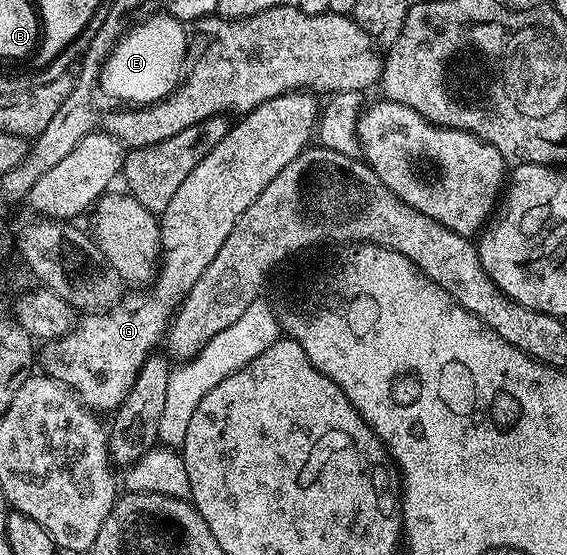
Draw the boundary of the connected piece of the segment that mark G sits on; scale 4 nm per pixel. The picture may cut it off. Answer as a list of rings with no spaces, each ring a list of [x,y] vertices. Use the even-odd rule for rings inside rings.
[[[293,92],[283,94],[269,102],[263,102],[258,108],[249,110],[247,114],[239,119],[240,122],[229,129],[228,135],[216,145],[182,180],[178,187],[178,192],[170,199],[170,204],[166,204],[163,214],[159,215],[160,223],[160,257],[158,259],[158,269],[154,279],[153,286],[147,292],[128,292],[120,299],[117,306],[113,306],[107,312],[99,314],[89,313],[77,321],[74,329],[66,336],[49,341],[44,350],[43,373],[48,377],[58,380],[63,386],[68,386],[75,390],[81,402],[93,412],[108,410],[115,412],[126,400],[142,364],[148,358],[148,355],[161,345],[166,331],[170,325],[170,319],[174,311],[179,307],[185,294],[194,288],[198,276],[206,272],[206,267],[210,265],[210,260],[218,256],[218,248],[226,244],[226,236],[238,224],[242,212],[254,204],[254,200],[313,141],[314,131],[318,126],[318,102],[317,99],[308,92]]]

